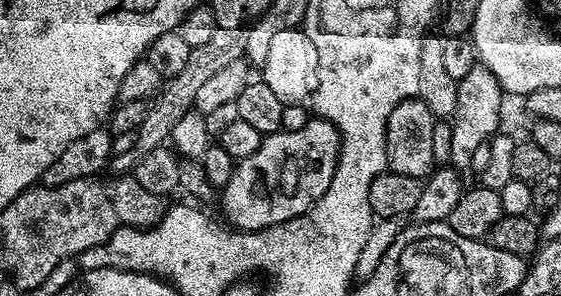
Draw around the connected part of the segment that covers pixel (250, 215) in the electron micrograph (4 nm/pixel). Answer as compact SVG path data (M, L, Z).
M312 119L300 131L279 131L263 136L260 147L252 155L248 155L248 159L237 162L232 171L232 177L228 179L226 185L221 186L220 201L222 197L223 213L221 216L235 230L257 231L269 229L272 225L282 225L293 217L309 214L310 208L322 198L324 191L328 191L332 183L332 175L338 165L339 152L338 128L325 119Z

